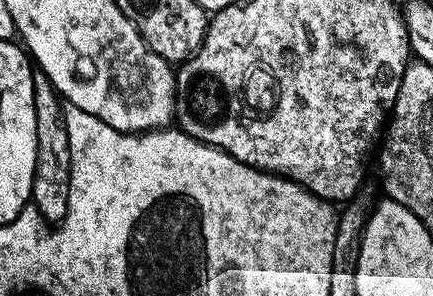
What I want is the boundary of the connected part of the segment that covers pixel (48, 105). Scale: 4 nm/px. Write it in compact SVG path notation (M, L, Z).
M41 72L34 75L34 107L36 108L36 168L30 193L32 205L38 209L44 221L60 224L66 219L68 212L70 141L63 99L50 79Z

